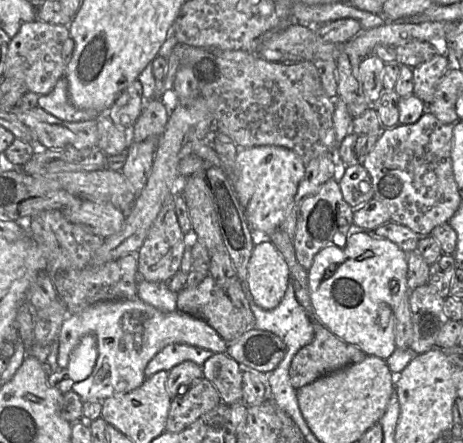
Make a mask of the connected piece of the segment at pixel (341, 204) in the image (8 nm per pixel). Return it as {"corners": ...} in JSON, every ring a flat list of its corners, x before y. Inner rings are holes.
{"corners":[[334,178,322,184,315,194,302,200,293,237,293,246,298,262,306,270,312,266,316,253,329,243,333,243,337,232,349,234,348,231,353,225,353,210,344,200,339,182]]}

